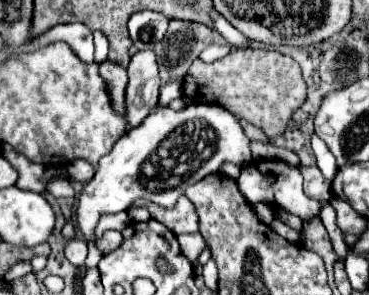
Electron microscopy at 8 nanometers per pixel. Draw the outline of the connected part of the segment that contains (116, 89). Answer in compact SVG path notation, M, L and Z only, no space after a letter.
M101 63L101 75L107 79L107 83L111 85L111 97L113 97L113 107L115 111L125 111L123 105L125 105L125 87L127 87L127 71L115 63Z

